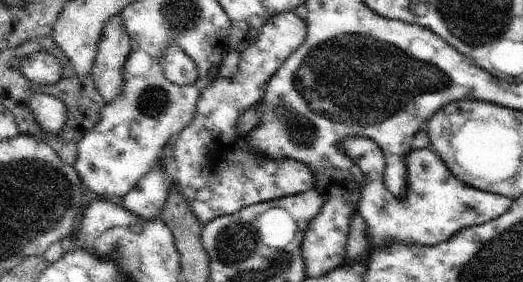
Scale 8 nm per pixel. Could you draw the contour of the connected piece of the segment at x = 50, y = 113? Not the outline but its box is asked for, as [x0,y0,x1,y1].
[26,94,66,134]

